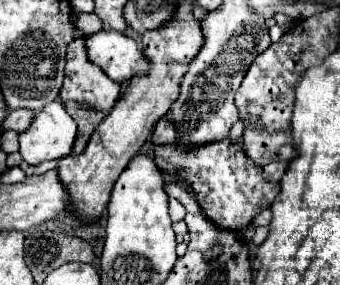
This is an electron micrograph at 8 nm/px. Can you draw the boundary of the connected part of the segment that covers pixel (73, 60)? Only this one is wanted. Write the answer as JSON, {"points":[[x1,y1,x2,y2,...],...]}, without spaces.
{"points":[[84,38,68,44,66,78,60,90,60,100,78,102,94,110,110,112,120,98,120,84,110,80,98,66,86,58]]}

